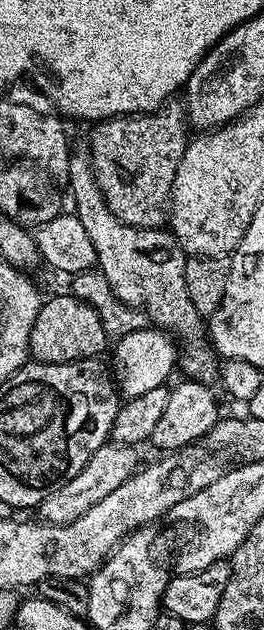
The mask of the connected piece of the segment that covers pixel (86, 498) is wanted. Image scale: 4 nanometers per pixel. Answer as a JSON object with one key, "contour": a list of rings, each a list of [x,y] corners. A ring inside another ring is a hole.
{"contour":[[[111,441],[103,443],[98,449],[98,453],[94,453],[94,457],[90,457],[90,461],[86,461],[86,465],[82,469],[82,473],[78,473],[78,477],[70,477],[70,481],[66,481],[66,485],[62,485],[62,489],[50,493],[50,497],[46,497],[40,502],[39,518],[43,522],[59,525],[72,523],[78,517],[82,517],[82,513],[86,513],[86,509],[98,505],[98,501],[102,501],[102,497],[114,493],[114,489],[118,489],[118,485],[122,485],[122,481],[126,481],[140,470],[142,466],[140,451],[139,446],[131,443],[113,443]]]}

